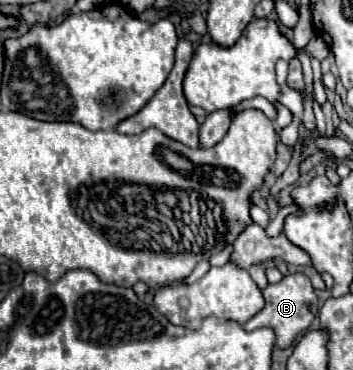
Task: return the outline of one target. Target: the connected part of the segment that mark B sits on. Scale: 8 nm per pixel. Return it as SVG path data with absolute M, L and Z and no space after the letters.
M290 273L280 283L268 285L262 293L266 299L266 307L262 311L258 311L248 323L244 323L244 329L268 327L276 333L276 347L288 349L298 335L306 333L310 329L314 315L318 313L318 297L314 293L314 287L306 275Z

